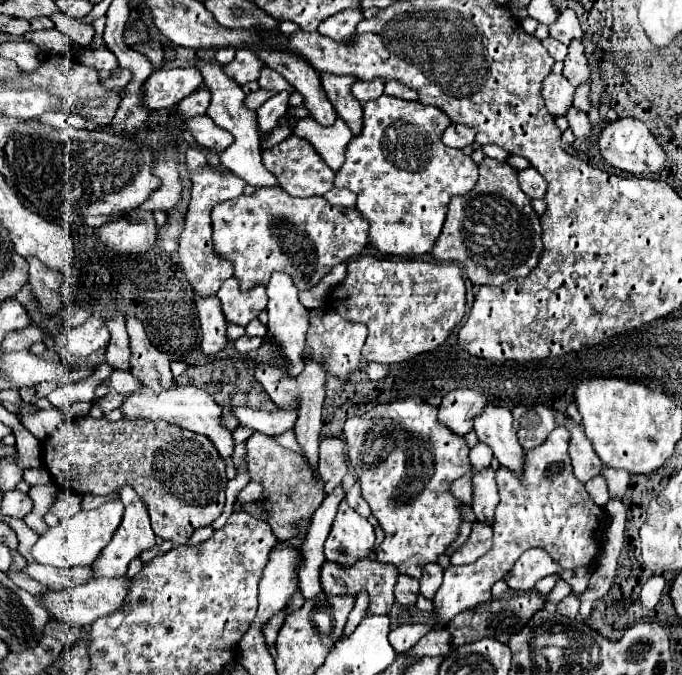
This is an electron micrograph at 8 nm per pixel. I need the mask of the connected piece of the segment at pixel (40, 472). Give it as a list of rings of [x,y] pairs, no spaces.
[[[45,467],[41,469],[27,469],[23,473],[23,479],[31,485],[49,485],[51,483],[51,477],[49,477],[49,471]]]

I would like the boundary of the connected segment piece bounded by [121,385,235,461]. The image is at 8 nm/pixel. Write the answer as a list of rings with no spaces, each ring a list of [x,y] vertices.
[[[173,385],[171,389],[165,389],[161,395],[157,395],[149,387],[141,387],[139,393],[131,393],[127,397],[127,401],[123,403],[121,409],[123,409],[127,419],[151,419],[151,421],[165,419],[167,423],[173,423],[173,425],[177,425],[181,429],[189,429],[193,433],[205,435],[205,437],[209,437],[213,441],[213,445],[217,447],[217,451],[221,453],[221,457],[225,461],[231,459],[231,455],[233,455],[233,449],[235,449],[233,431],[227,429],[221,423],[223,411],[215,403],[213,395],[209,395],[207,391],[203,391],[199,387],[193,387],[193,385]]]

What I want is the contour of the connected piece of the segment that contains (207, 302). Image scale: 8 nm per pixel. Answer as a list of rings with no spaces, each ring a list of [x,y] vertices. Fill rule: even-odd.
[[[195,297],[197,301],[197,313],[199,313],[199,323],[201,323],[201,351],[211,357],[217,355],[221,349],[225,349],[227,345],[227,337],[225,337],[225,317],[221,313],[221,303],[217,303],[217,297]]]

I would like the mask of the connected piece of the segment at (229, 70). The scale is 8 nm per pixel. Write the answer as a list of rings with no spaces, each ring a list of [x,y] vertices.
[[[237,49],[235,59],[225,65],[225,73],[235,79],[239,85],[245,85],[249,81],[257,81],[259,79],[259,71],[265,63],[251,51],[251,49]]]

